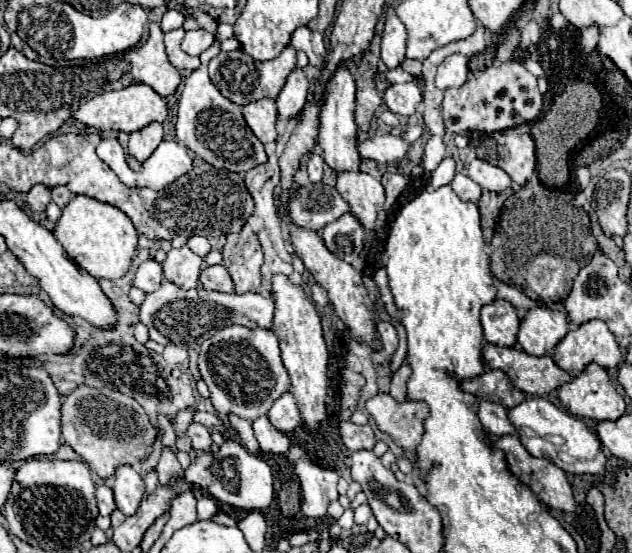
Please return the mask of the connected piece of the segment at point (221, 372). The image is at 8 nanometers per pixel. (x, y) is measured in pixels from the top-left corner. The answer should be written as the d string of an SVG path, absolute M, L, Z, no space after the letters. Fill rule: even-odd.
M232 324L218 330L206 342L202 342L200 354L198 354L198 366L200 366L202 380L210 388L210 400L214 408L220 412L220 416L238 414L240 418L252 422L256 420L256 416L264 416L272 406L272 400L276 400L276 396L282 396L290 388L288 372L280 360L278 338L274 336L272 330L264 330L264 328L246 328L246 326Z

